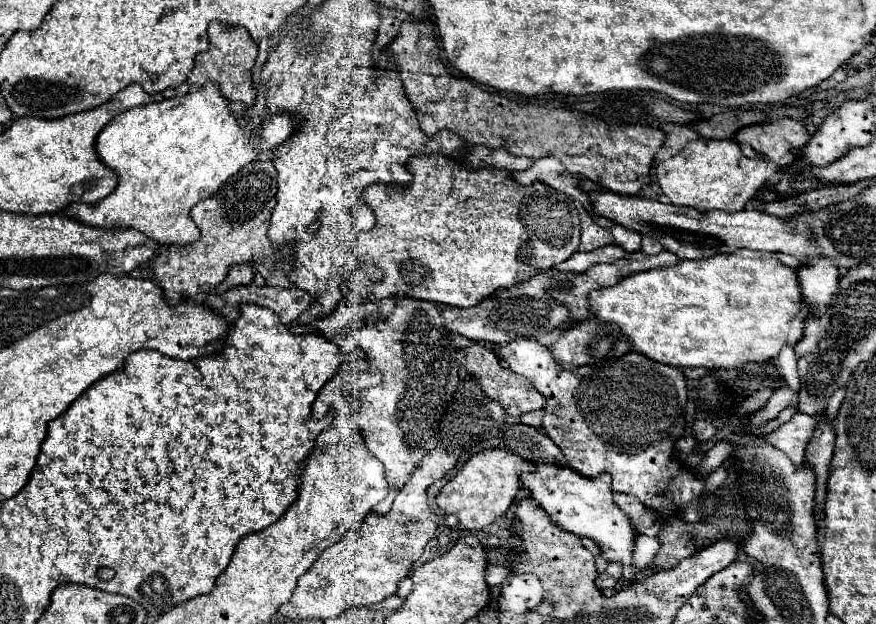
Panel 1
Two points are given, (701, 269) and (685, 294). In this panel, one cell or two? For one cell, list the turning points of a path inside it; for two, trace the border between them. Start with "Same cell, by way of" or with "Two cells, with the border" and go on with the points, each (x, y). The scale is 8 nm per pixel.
Same cell, by way of (709, 289)

